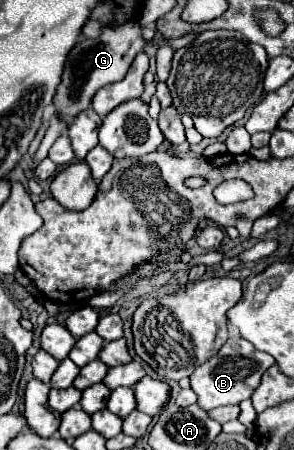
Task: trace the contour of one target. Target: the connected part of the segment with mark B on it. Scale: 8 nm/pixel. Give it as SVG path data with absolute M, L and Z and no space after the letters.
M230 337L224 343L224 347L214 357L210 357L204 365L200 365L190 377L192 389L198 395L198 405L210 411L214 407L236 405L248 399L254 393L254 389L260 385L260 379L270 365L274 365L274 359L268 353L258 351L250 341L242 337Z

